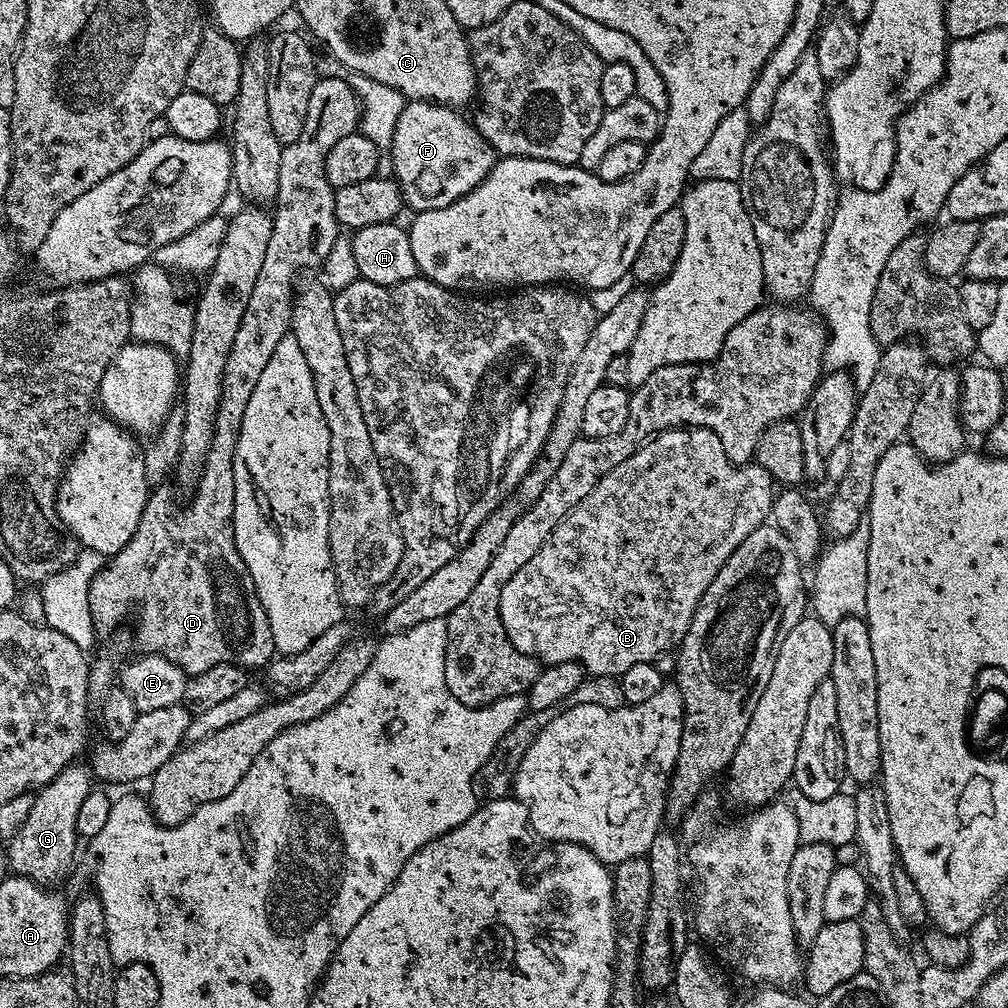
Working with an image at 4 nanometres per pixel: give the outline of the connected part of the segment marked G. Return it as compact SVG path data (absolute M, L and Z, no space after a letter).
M87 763L67 764L48 784L32 796L30 814L22 830L6 845L9 869L17 876L29 876L36 884L56 886L72 868L78 837L78 810L94 790L94 773Z

